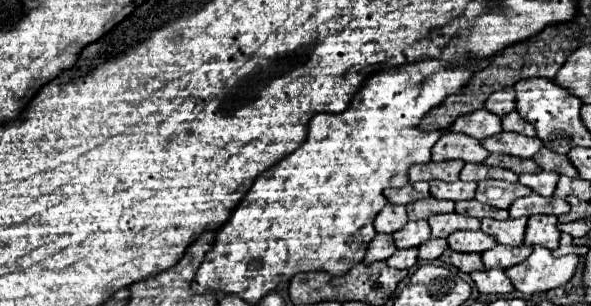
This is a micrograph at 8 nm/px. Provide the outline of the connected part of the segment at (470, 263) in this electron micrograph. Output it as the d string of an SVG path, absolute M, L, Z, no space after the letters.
M447 248L441 254L441 262L451 264L455 268L459 268L461 272L473 272L473 270L483 270L483 262L481 262L481 254L461 254L461 252L451 252L451 248Z

